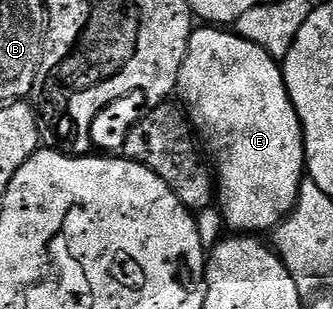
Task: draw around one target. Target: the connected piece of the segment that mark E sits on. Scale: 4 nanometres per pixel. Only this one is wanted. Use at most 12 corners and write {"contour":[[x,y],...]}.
{"contour":[[199,27],[177,97],[232,230],[270,231],[305,177],[280,62]]}

